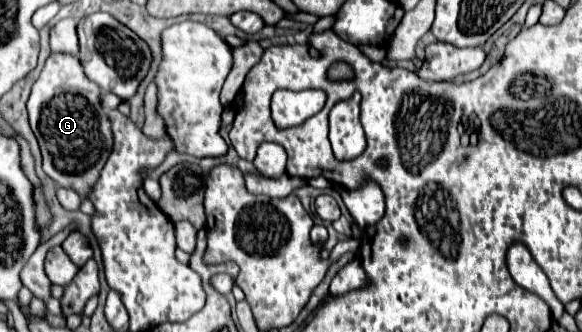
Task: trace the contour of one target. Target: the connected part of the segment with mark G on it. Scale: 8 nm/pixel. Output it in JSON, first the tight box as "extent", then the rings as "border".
{"extent":[28,53,114,197],"border":[[[52,53],[32,87],[28,99],[32,131],[40,143],[44,171],[60,187],[74,189],[80,197],[88,197],[96,185],[102,165],[114,149],[112,121],[102,111],[100,87],[90,81],[78,57],[68,53]]]}

